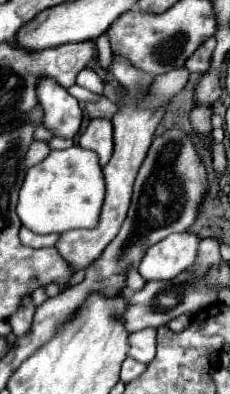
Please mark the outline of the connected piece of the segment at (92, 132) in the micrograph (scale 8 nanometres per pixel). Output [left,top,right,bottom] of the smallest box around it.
[79,120,113,166]

